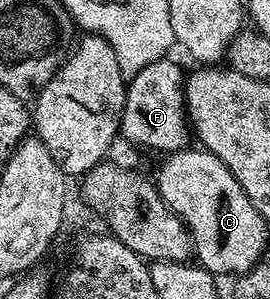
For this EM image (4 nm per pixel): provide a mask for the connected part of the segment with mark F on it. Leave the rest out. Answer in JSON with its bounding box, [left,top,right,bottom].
[119,58,193,154]

